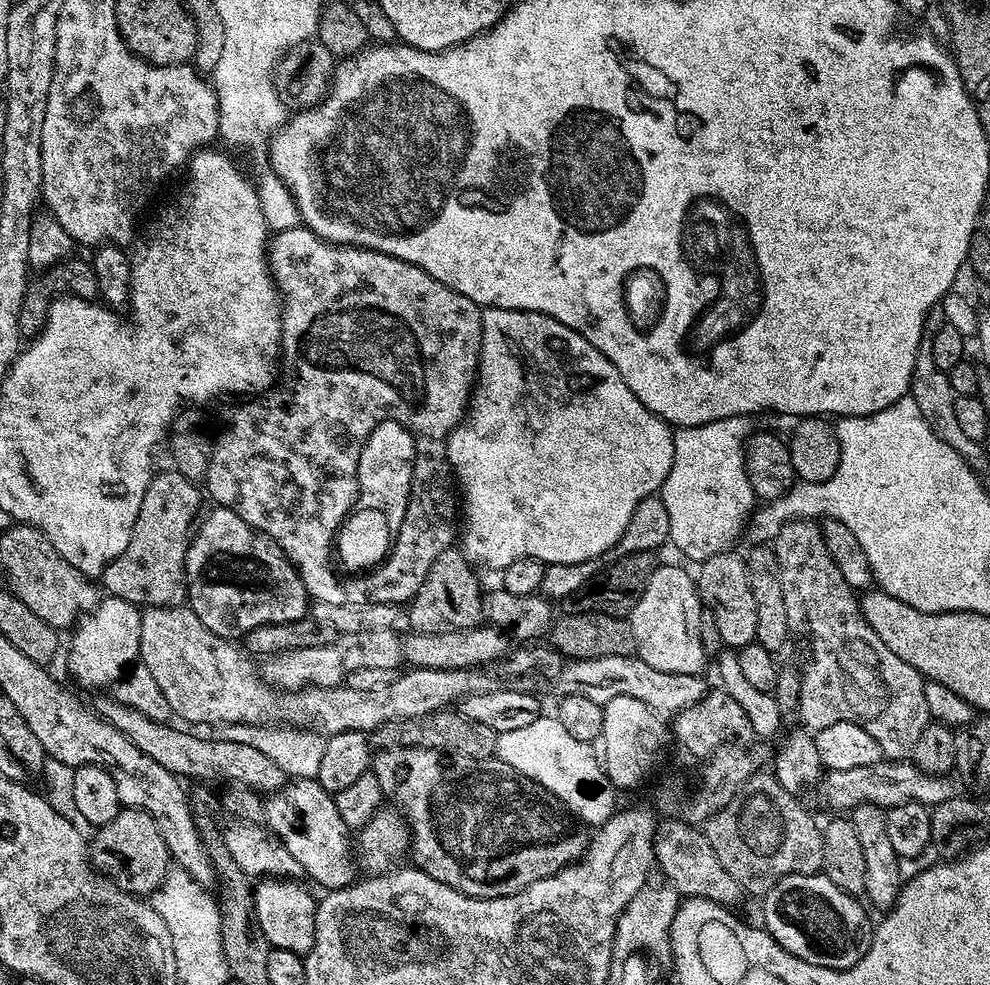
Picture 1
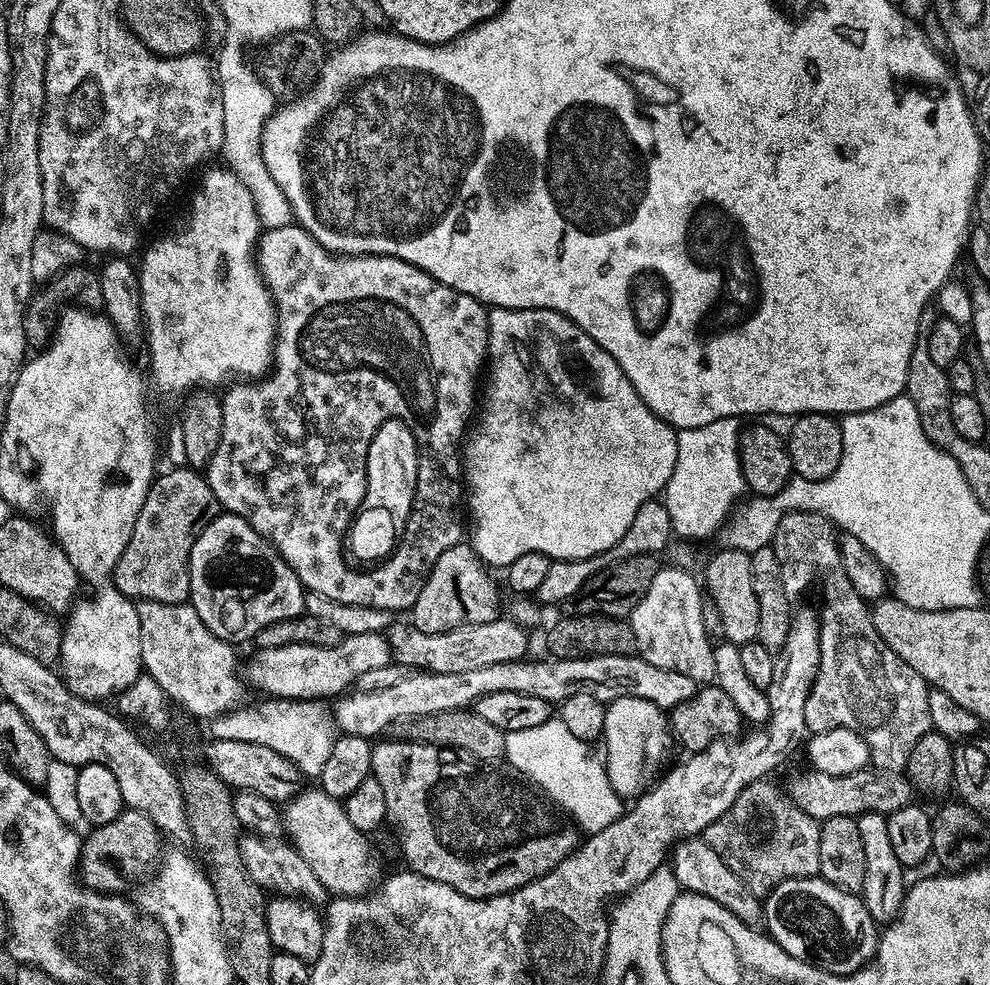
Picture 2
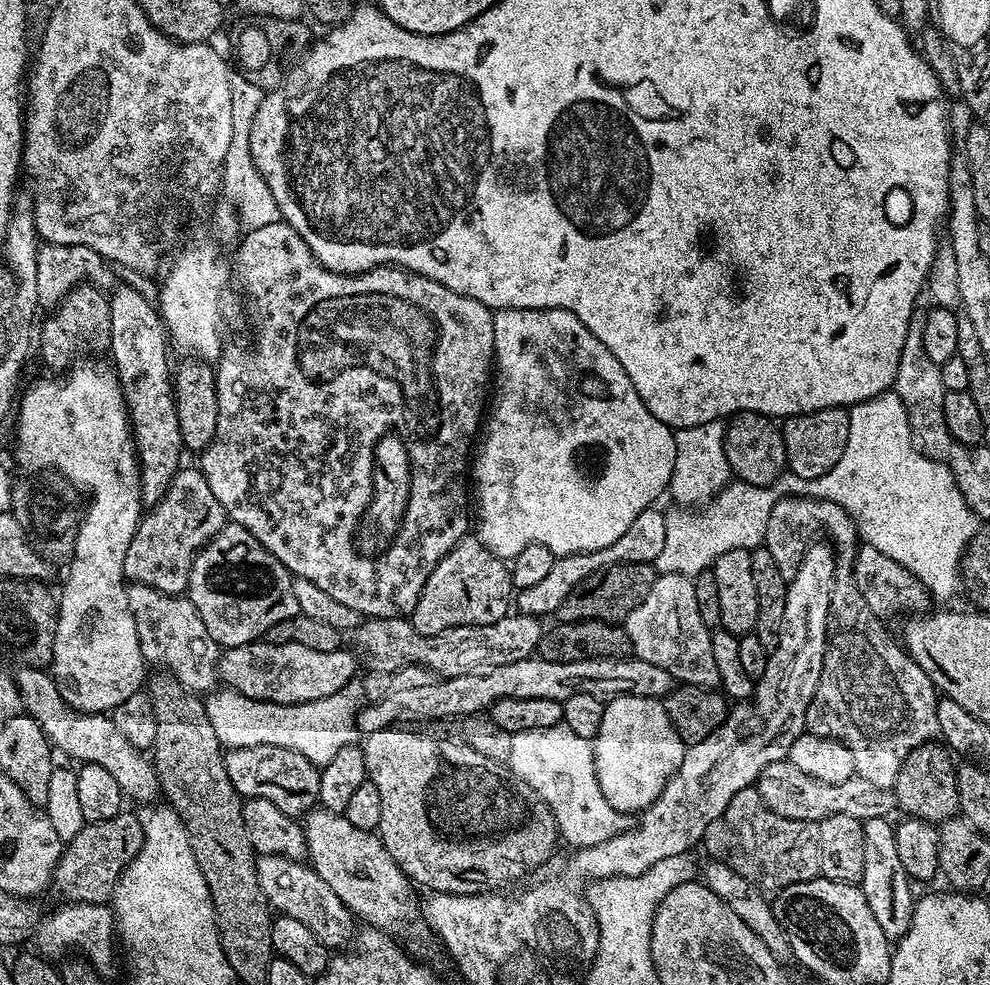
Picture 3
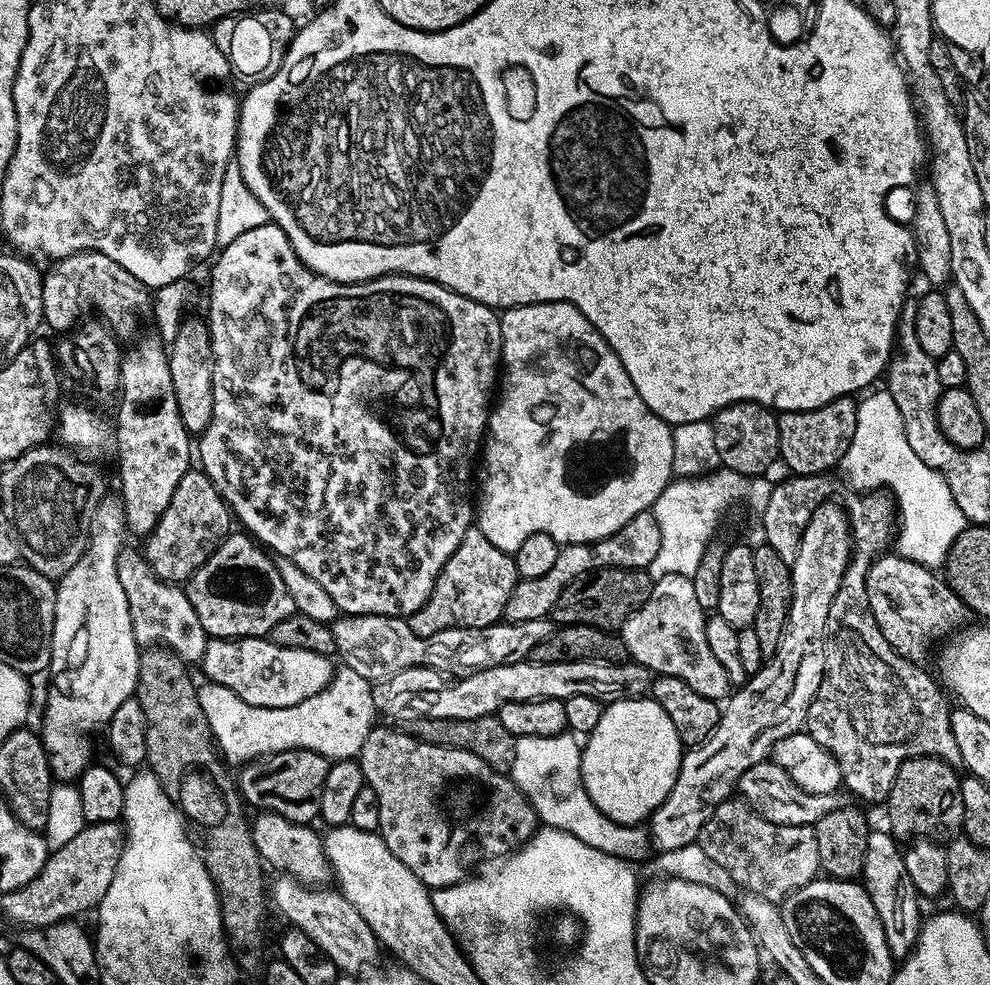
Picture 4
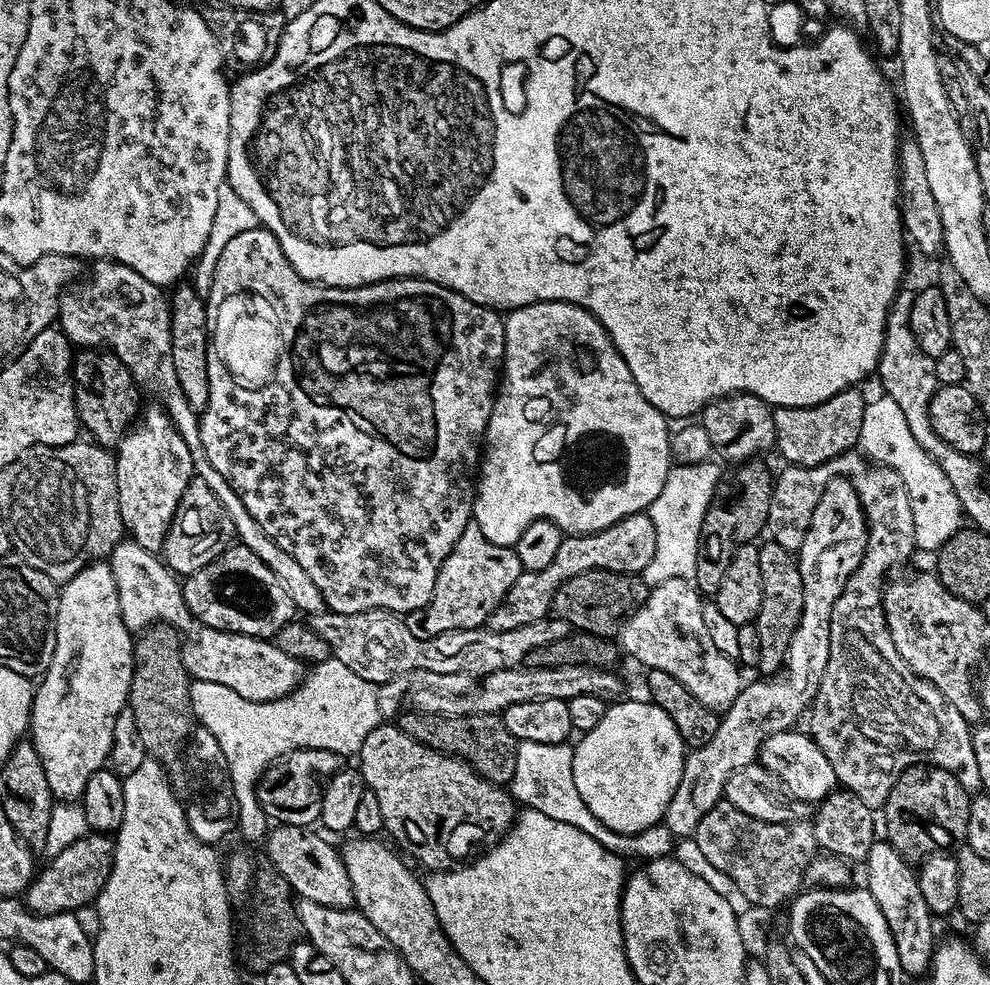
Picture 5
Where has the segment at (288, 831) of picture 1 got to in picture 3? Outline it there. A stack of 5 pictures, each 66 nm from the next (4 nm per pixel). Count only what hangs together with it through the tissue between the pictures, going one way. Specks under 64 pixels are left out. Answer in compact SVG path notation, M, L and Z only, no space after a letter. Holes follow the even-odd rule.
M321 807L307 813L302 823L308 843L307 863L318 874L318 878L322 878L322 882L326 882L326 886L330 886L330 890L342 898L353 917L399 938L406 945L409 955L424 958L420 956L431 950L432 940L434 944L433 933L423 919L408 920L408 916L415 912L417 915L418 912L417 905L416 908L412 905L413 885L396 865L394 858L390 858L379 835L358 830L358 826L350 826L341 813L327 812Z

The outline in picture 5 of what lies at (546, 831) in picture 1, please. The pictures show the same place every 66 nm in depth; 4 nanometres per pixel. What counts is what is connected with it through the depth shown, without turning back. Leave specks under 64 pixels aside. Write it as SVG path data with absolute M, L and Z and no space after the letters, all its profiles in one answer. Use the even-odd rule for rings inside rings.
M381 722L377 724L374 730L370 730L370 734L366 734L366 742L362 742L358 759L360 759L358 771L364 778L367 791L373 792L378 798L378 803L382 806L384 832L387 833L387 835L392 835L422 867L428 868L427 870L447 870L453 867L457 862L467 861L469 858L475 857L481 850L487 849L491 845L499 844L500 841L508 835L508 831L518 819L518 804L511 791L505 790L501 785L490 782L485 776L479 776L479 774L468 765L468 761L459 760L457 756L448 756L445 752L439 752L430 746L426 746L422 742L418 742L414 738L410 738L410 734L403 732L395 723Z

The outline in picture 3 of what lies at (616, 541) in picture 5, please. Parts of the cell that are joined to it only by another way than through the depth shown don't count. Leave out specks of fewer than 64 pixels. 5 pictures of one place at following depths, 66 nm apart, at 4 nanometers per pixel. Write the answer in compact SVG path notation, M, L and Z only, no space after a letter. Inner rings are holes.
M653 506L642 510L642 514L638 514L638 518L634 518L630 530L626 530L626 534L622 534L622 538L618 538L618 542L610 542L610 546L606 546L602 550L575 552L572 556L559 557L554 570L550 570L549 576L543 582L537 582L535 586L526 586L515 593L515 611L522 616L551 617L558 610L558 606L562 606L562 598L566 598L566 594L570 594L570 590L574 590L574 586L578 586L578 582L582 582L582 578L590 578L590 574L594 574L594 570L602 570L611 564L655 565L663 546L666 545L666 516L663 511L659 512L658 509L659 507Z

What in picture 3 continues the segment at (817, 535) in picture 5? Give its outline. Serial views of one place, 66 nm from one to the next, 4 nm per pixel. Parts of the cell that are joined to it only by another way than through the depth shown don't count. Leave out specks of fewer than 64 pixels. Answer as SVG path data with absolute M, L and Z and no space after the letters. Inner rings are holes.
M814 542L808 547L802 558L802 566L798 568L798 574L788 581L786 614L782 618L780 641L778 646L768 653L765 673L755 681L752 712L748 712L747 703L737 703L729 711L728 719L717 732L710 734L710 738L702 738L702 742L691 745L685 751L682 766L668 779L662 794L658 794L655 802L639 813L638 819L628 831L614 838L606 838L606 842L598 842L598 846L573 851L568 872L574 879L599 882L612 876L640 876L658 862L662 862L662 858L691 853L691 848L703 841L710 822L714 822L714 818L718 818L718 814L722 814L722 810L730 806L730 798L734 798L738 790L753 787L762 770L766 770L770 762L785 759L789 746L799 736L805 735L804 719L816 693L824 665L828 645L828 611L836 581L837 553L832 552L830 545L820 543Z

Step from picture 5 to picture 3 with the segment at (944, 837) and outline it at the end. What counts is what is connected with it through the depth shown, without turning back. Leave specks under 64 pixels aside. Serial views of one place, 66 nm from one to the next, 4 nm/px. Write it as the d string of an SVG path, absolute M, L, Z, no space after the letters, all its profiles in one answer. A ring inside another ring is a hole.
M929 742L910 750L896 775L894 791L896 806L905 817L913 816L937 826L953 819L960 811L958 782L956 781L957 761L943 743Z

